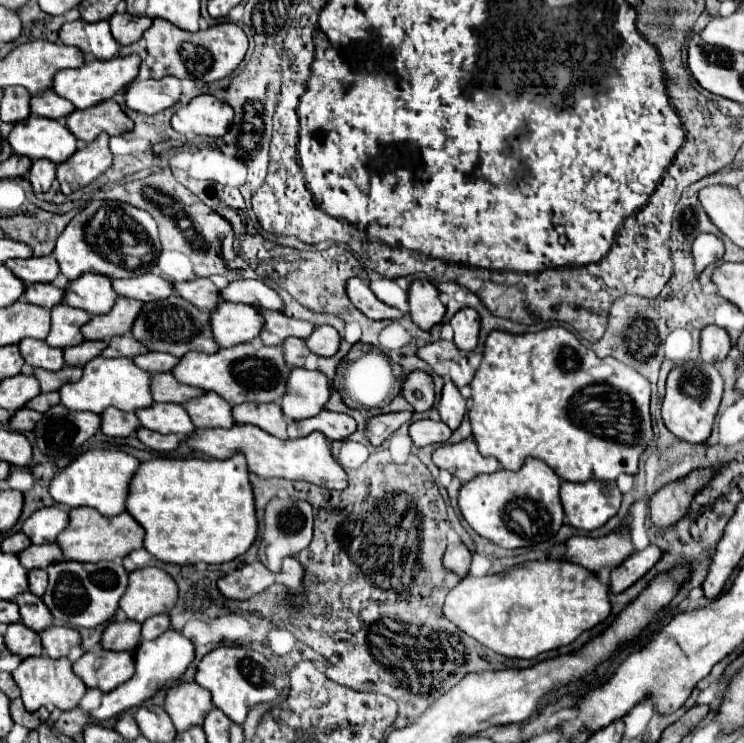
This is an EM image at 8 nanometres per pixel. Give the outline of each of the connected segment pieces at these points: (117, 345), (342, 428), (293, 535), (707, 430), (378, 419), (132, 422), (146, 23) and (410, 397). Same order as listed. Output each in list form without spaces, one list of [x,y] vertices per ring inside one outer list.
[[[123,334],[119,338],[111,338],[107,350],[103,350],[103,358],[135,358],[139,354],[147,354],[147,346],[135,340],[131,334]]]
[[[321,410],[321,414],[317,414],[313,418],[307,418],[303,422],[297,422],[297,426],[301,428],[303,436],[317,430],[317,432],[323,432],[331,442],[349,438],[357,428],[357,424],[351,416],[335,414],[335,412],[329,412],[329,410]]]
[[[273,498],[265,506],[263,516],[263,534],[259,542],[259,560],[271,570],[279,570],[279,562],[287,556],[295,556],[305,550],[313,536],[313,508],[307,500],[291,500],[291,498]]]
[[[699,362],[691,366],[675,366],[667,378],[667,392],[663,398],[663,422],[677,438],[691,444],[701,444],[711,436],[721,396],[723,396],[723,378],[713,364]]]
[[[395,412],[395,414],[381,414],[381,416],[373,416],[367,422],[367,430],[371,432],[369,442],[373,446],[381,446],[399,426],[403,426],[405,422],[411,420],[411,412]]]
[[[105,410],[101,414],[101,432],[113,438],[127,438],[139,430],[141,422],[135,412],[127,414],[121,410]]]
[[[113,14],[109,24],[111,24],[111,34],[119,44],[133,44],[137,42],[143,32],[151,26],[151,18],[147,16],[131,16],[131,14]]]
[[[421,370],[407,374],[403,384],[403,398],[415,408],[415,412],[431,410],[435,404],[435,390],[431,376]]]

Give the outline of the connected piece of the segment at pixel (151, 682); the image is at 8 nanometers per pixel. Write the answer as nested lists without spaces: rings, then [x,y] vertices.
[[[167,630],[165,634],[161,634],[155,640],[143,640],[135,652],[135,674],[133,678],[129,678],[127,682],[123,682],[121,686],[117,686],[113,692],[103,694],[101,706],[97,710],[93,710],[93,718],[97,722],[103,722],[107,718],[119,716],[135,706],[139,706],[141,702],[149,700],[157,690],[161,690],[167,682],[171,680],[179,680],[179,676],[187,670],[187,666],[193,662],[195,652],[193,652],[193,642],[189,638],[185,638],[181,632],[177,630]]]

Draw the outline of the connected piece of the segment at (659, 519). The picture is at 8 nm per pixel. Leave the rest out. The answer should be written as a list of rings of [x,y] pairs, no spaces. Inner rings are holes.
[[[697,470],[687,478],[667,484],[651,498],[651,520],[655,526],[671,526],[675,518],[681,518],[687,512],[687,502],[691,502],[691,494],[711,478],[713,470]]]

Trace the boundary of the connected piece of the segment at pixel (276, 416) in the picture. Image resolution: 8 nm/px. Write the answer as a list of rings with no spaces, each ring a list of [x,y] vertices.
[[[239,404],[233,408],[233,418],[237,424],[253,424],[261,430],[287,440],[287,420],[281,412],[279,404]]]

